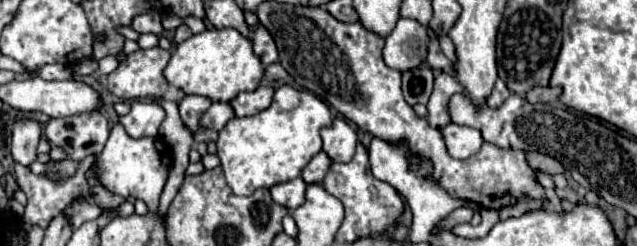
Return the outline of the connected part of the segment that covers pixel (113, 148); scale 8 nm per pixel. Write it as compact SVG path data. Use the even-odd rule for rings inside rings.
M116 123L112 127L108 143L96 159L96 167L100 169L100 183L106 189L110 189L112 193L118 193L122 197L132 195L136 199L142 199L148 205L150 213L154 213L158 207L158 199L160 199L160 193L164 189L170 165L172 165L172 153L160 137L132 139L122 129L120 123Z

